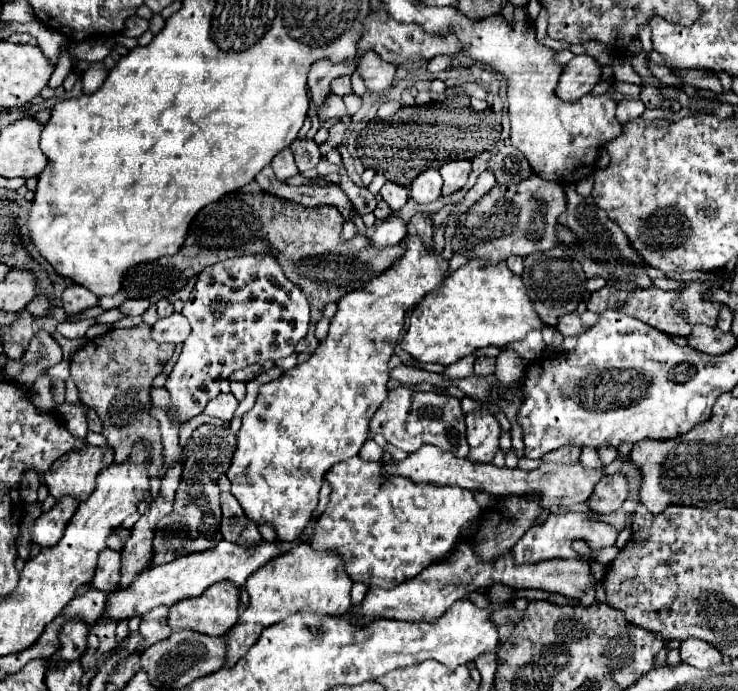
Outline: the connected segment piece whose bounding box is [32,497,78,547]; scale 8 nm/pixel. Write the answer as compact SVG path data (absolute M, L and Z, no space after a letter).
M62 497L52 511L42 513L34 521L32 543L36 543L38 547L54 547L62 539L66 523L72 519L76 507L78 507L78 501L74 501L72 497L66 497L66 499Z

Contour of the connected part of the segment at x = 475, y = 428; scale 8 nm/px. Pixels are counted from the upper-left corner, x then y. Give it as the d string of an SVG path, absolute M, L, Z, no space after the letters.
M488 411L466 415L466 441L470 445L468 459L474 463L492 463L498 451L500 425Z

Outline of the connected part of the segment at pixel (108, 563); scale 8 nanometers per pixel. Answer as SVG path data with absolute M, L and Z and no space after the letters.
M106 547L98 557L98 569L92 587L108 593L110 589L114 591L114 583L118 583L118 579L120 579L120 551Z

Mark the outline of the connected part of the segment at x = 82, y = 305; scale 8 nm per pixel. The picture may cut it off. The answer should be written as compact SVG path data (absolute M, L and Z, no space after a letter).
M68 285L62 295L62 307L68 317L78 317L82 311L96 307L96 305L98 305L98 297L90 293L86 287Z

